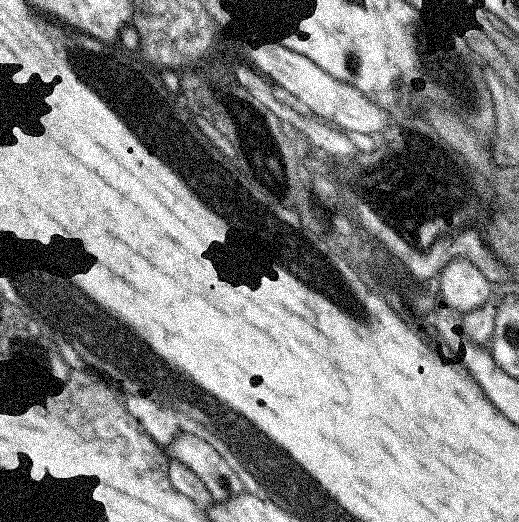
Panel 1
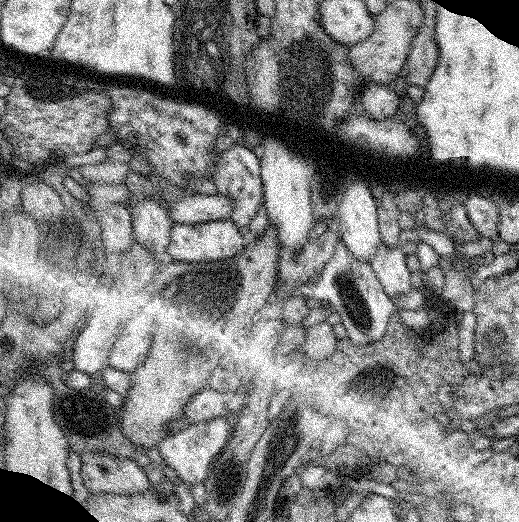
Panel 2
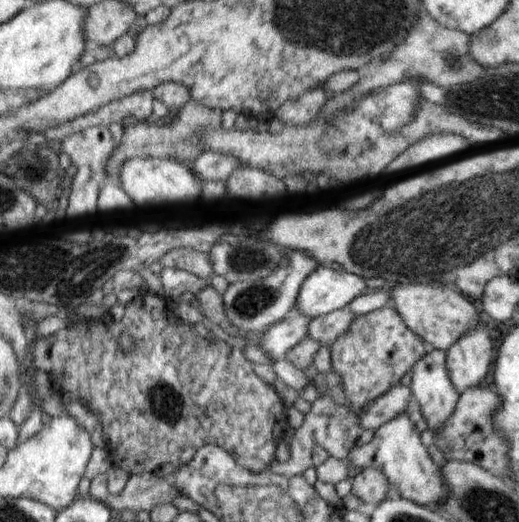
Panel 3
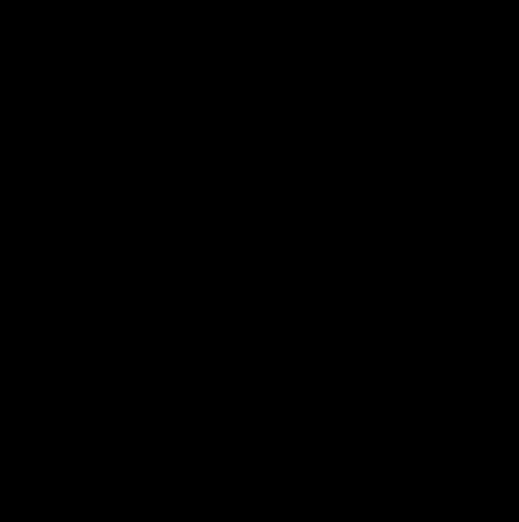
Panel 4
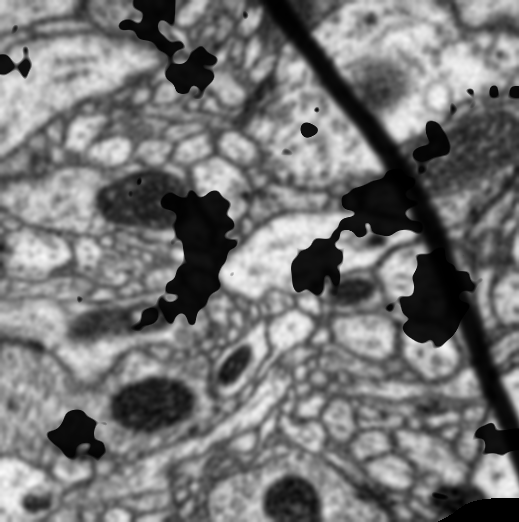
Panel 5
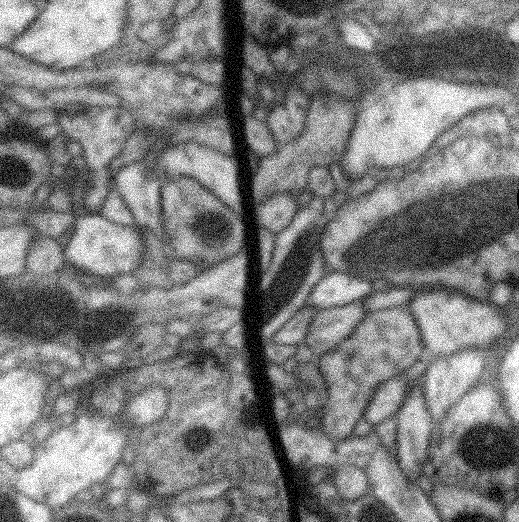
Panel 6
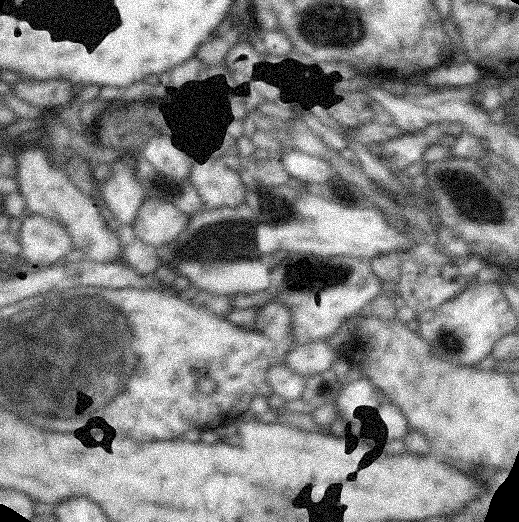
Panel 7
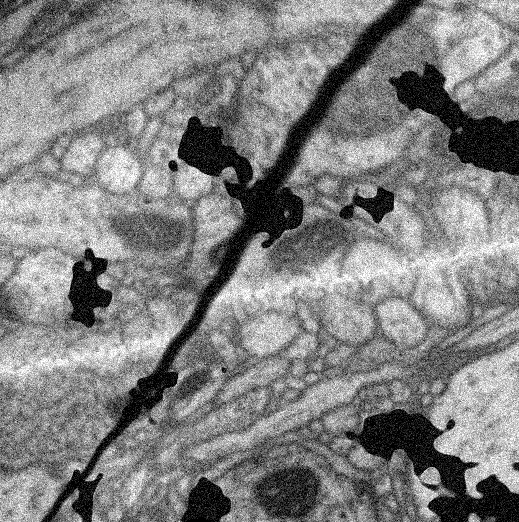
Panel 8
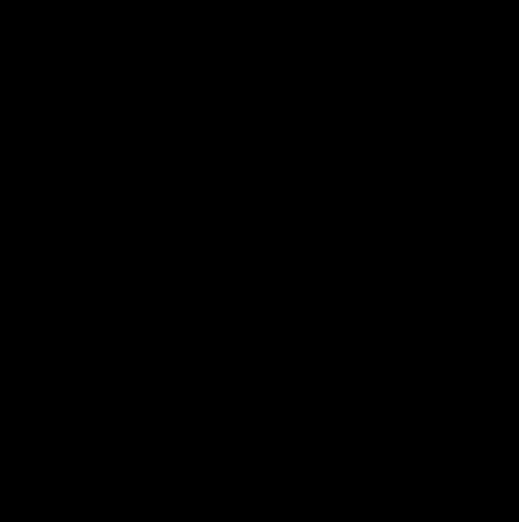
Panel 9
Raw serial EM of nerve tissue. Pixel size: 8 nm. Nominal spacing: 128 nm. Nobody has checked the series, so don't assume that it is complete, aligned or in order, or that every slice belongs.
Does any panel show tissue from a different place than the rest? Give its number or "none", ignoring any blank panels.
1

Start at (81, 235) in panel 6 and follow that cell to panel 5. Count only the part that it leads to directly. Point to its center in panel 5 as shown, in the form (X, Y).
(32, 254)

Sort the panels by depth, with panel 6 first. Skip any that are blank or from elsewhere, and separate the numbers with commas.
6, 3, 2, 5, 8, 7

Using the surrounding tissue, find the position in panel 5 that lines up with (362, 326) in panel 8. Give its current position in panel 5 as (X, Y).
(370, 331)

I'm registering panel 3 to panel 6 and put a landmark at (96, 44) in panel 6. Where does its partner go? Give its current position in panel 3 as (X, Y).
(81, 46)

